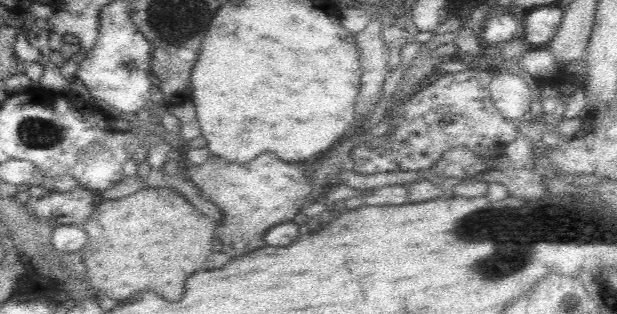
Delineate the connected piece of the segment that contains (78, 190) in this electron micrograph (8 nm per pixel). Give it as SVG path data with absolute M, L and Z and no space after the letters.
M30 183L28 195L26 205L29 209L35 211L35 216L38 216L38 218L42 218L42 220L57 218L63 224L77 225L79 227L85 224L85 220L88 219L88 216L103 198L99 191L87 190L78 184L72 190L61 193L44 188L41 183Z

